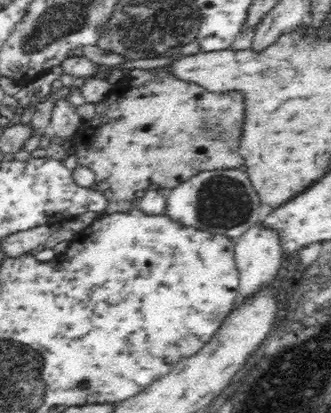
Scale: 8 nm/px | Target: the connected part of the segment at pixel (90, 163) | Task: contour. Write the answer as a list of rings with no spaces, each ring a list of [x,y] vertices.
[[[167,66],[149,70],[135,68],[113,84],[104,101],[95,106],[96,114],[91,119],[89,137],[74,141],[73,145],[76,145],[74,154],[78,164],[94,172],[93,189],[107,199],[101,215],[130,211],[134,207],[132,201],[141,198],[152,183],[159,184],[161,189],[171,190],[200,172],[230,170],[244,165],[239,145],[246,106],[240,92],[220,94],[204,90],[195,83],[171,75]]]

